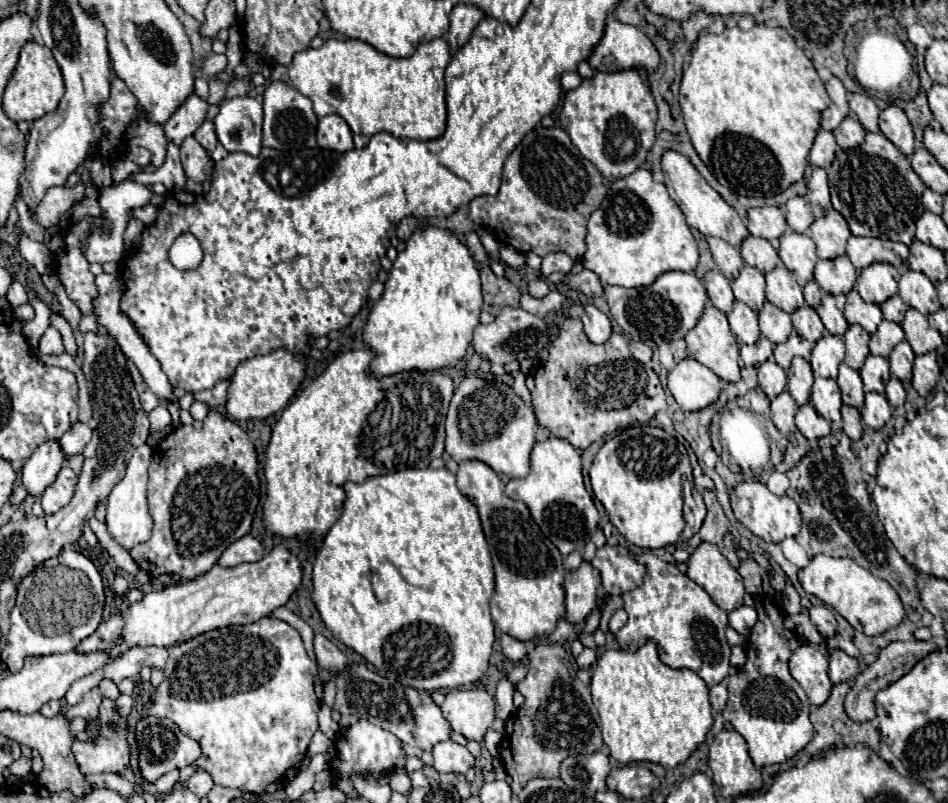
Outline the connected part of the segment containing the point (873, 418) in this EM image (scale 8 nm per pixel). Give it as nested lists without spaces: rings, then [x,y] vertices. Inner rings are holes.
[[[870,392],[870,394],[866,394],[866,402],[864,402],[864,408],[860,410],[860,414],[862,414],[862,420],[866,426],[880,430],[892,418],[892,406],[888,404],[886,396]]]

